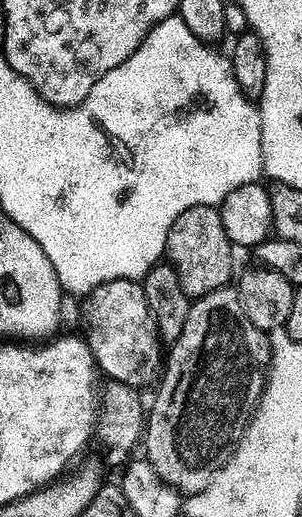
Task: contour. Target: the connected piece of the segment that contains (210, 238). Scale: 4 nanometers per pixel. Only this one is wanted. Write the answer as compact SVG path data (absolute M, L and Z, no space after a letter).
M212 205L188 207L184 215L176 215L172 227L164 233L164 253L176 275L180 275L180 287L184 287L192 299L208 295L208 291L227 288L235 276L236 249L224 231L221 212Z

